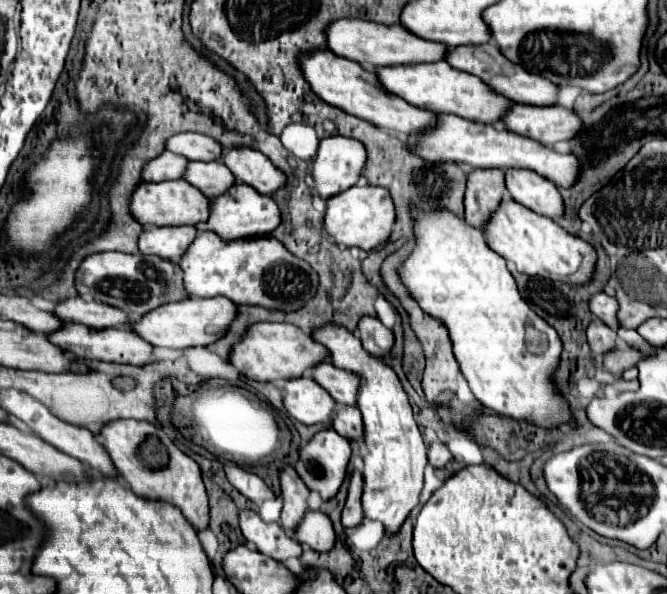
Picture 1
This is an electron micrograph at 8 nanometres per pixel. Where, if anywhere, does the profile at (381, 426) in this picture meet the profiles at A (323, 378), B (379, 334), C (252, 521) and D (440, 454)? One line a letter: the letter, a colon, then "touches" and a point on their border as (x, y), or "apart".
A: touches (348, 372)
B: touches (365, 349)
C: apart
D: touches (426, 455)

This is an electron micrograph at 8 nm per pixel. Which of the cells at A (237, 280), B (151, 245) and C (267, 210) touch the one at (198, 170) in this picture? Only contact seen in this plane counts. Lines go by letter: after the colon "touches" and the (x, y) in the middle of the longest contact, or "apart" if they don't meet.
A: apart
B: apart
C: touches (223, 192)

